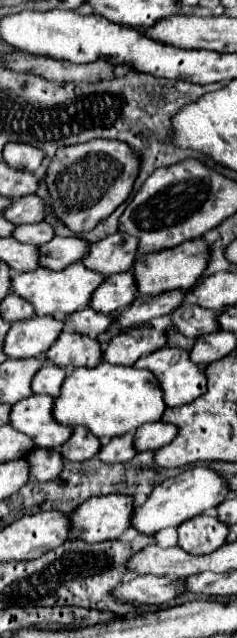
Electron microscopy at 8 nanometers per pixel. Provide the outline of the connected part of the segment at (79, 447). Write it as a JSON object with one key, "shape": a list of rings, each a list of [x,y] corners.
{"shape":[[[76,427],[72,437],[60,447],[62,457],[66,457],[66,461],[84,461],[94,457],[100,451],[102,443],[98,437],[94,437],[94,433],[90,433],[84,427]]]}

